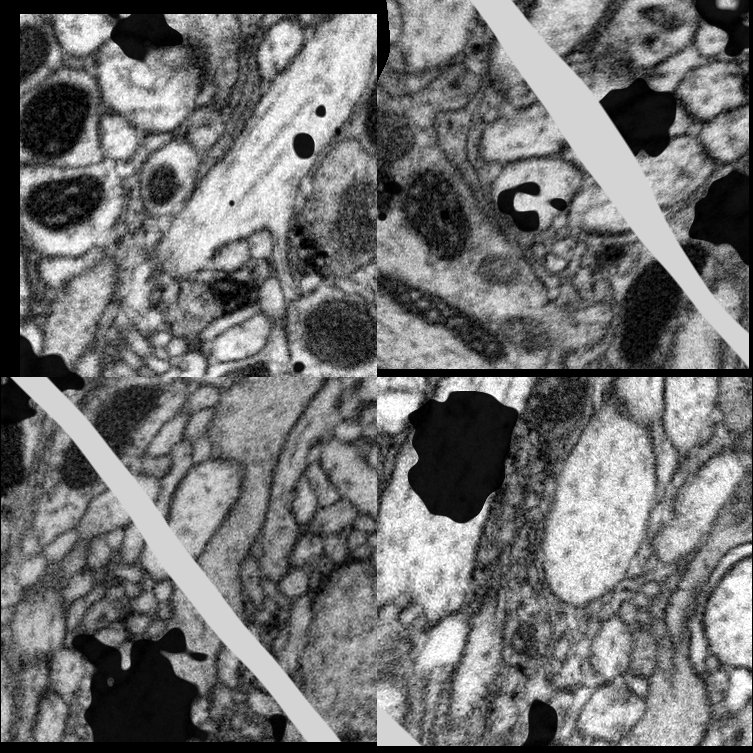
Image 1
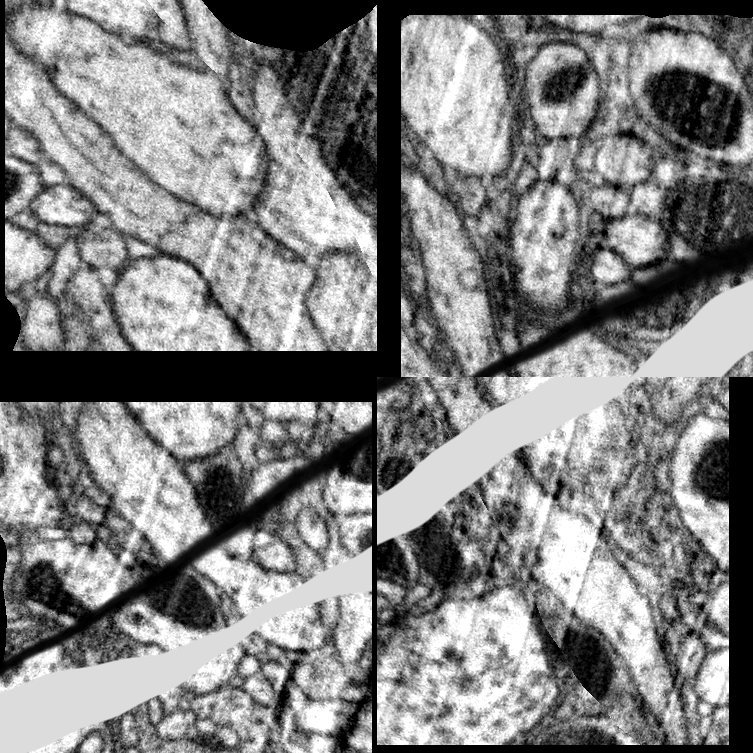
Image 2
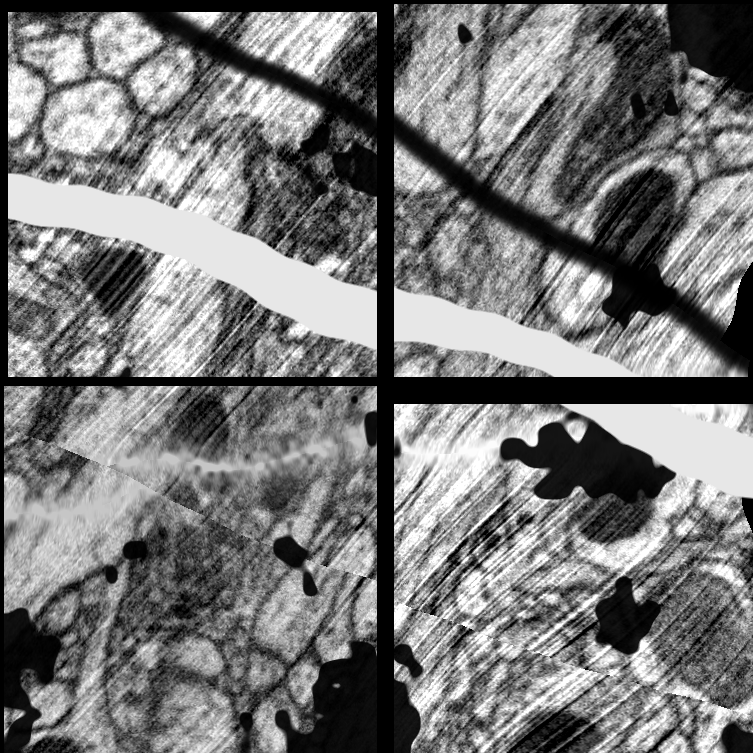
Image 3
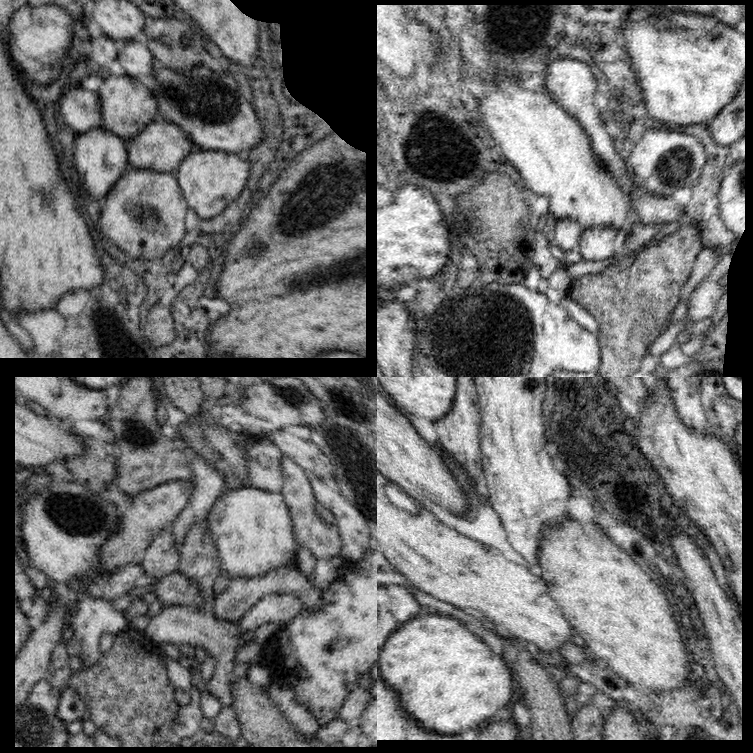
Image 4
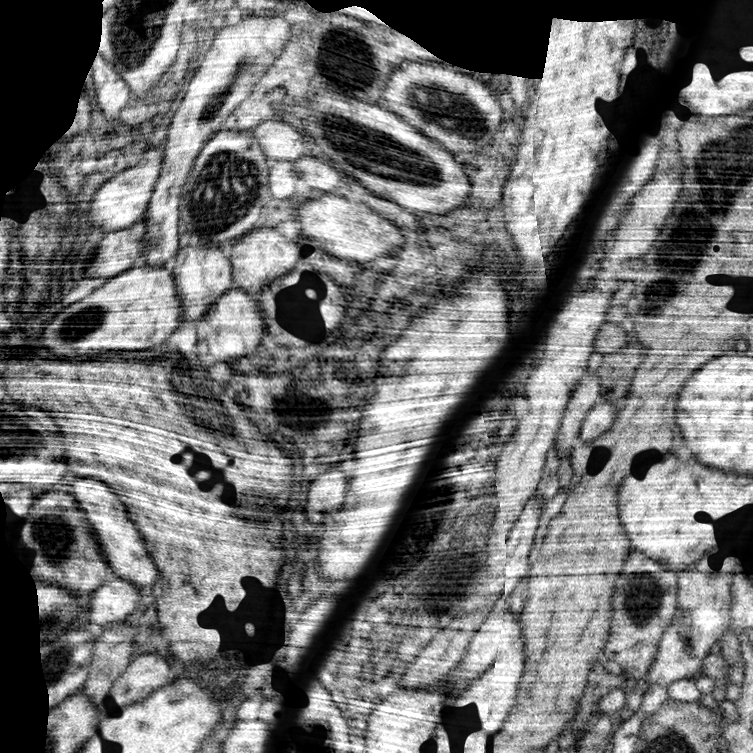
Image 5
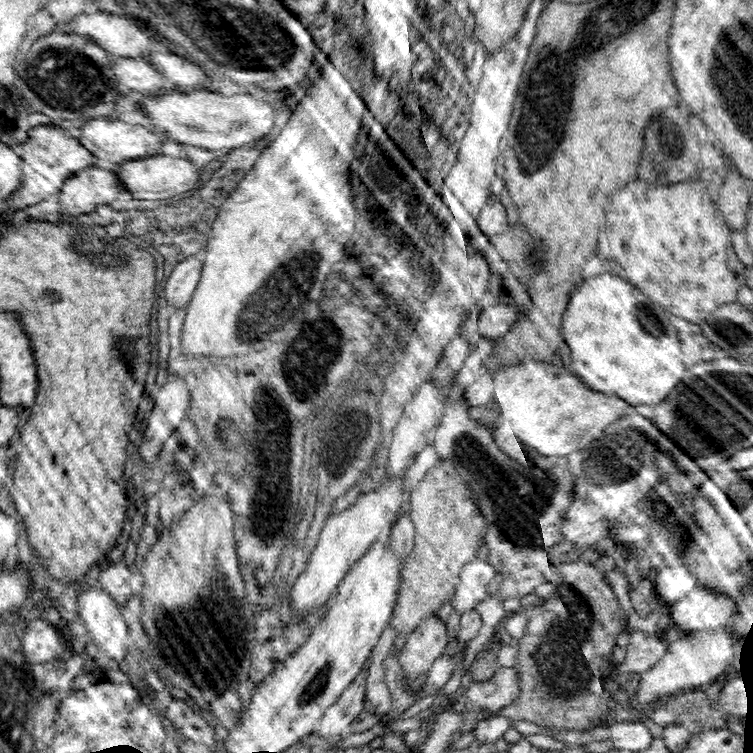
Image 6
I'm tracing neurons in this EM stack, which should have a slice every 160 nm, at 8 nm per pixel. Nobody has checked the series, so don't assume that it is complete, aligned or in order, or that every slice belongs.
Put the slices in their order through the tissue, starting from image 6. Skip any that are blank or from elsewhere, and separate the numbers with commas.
6, 5, 3, 1, 4, 2

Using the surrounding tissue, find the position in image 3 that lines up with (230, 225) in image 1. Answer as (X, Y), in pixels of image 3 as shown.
(71, 547)

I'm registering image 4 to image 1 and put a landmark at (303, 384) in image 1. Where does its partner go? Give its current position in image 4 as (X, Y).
(178, 441)

